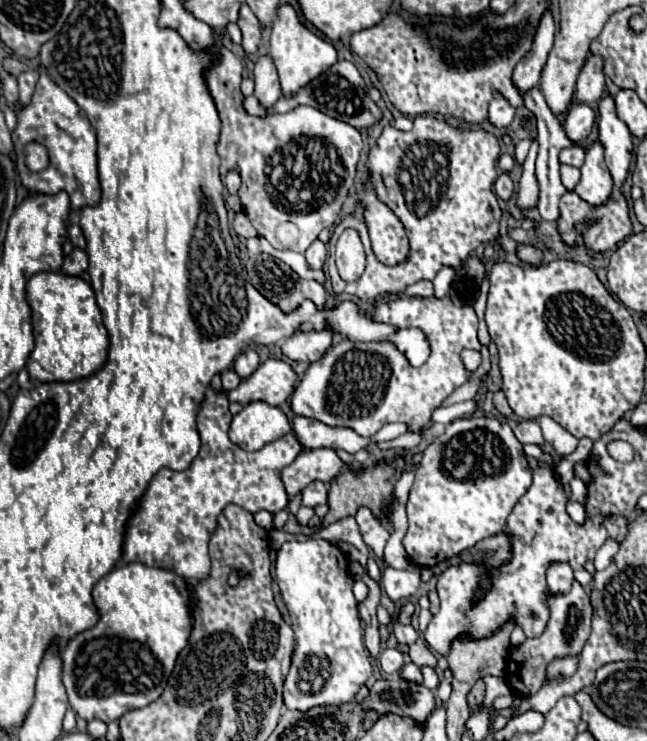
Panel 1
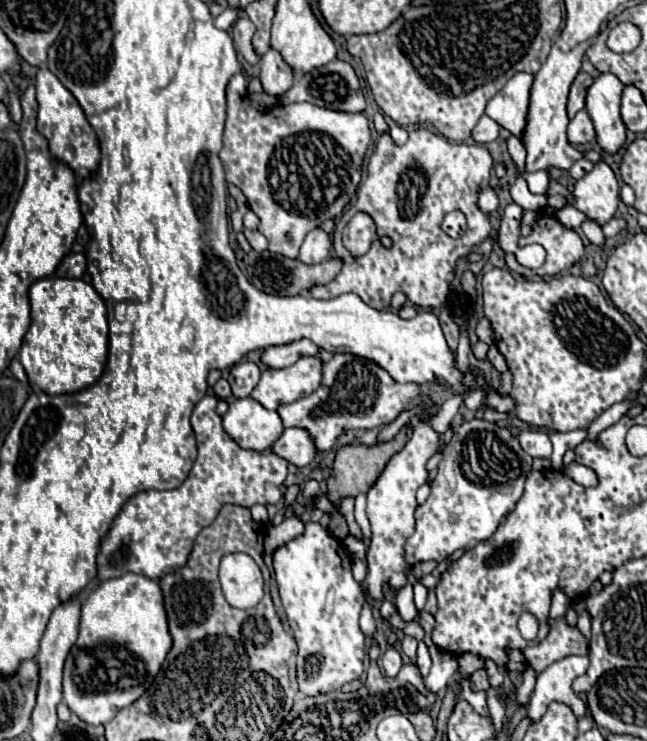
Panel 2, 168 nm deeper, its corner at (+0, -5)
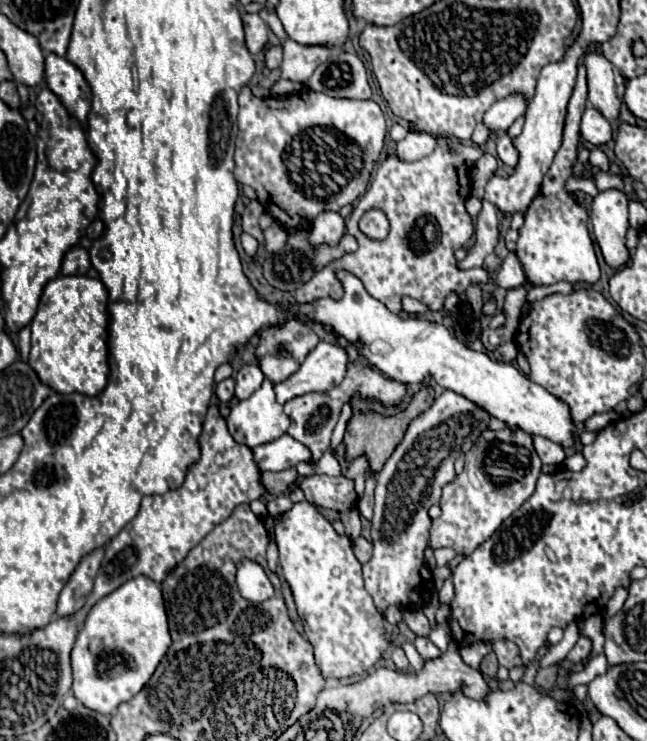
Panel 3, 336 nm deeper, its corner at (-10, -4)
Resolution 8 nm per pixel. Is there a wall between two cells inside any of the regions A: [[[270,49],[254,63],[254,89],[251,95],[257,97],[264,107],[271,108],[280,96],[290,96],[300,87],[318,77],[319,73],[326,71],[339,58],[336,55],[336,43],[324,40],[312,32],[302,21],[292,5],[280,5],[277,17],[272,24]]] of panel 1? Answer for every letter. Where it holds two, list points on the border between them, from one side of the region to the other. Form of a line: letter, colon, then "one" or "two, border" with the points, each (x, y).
A: two, border (267, 52), (277, 71), (283, 95)

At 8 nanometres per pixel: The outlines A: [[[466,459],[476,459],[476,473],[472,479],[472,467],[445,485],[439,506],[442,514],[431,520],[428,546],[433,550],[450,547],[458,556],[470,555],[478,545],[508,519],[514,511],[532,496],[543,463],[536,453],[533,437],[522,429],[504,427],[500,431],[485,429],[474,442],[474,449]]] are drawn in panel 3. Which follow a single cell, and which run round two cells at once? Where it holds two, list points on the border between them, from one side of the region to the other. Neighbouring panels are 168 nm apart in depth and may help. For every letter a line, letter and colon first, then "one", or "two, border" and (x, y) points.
A: one

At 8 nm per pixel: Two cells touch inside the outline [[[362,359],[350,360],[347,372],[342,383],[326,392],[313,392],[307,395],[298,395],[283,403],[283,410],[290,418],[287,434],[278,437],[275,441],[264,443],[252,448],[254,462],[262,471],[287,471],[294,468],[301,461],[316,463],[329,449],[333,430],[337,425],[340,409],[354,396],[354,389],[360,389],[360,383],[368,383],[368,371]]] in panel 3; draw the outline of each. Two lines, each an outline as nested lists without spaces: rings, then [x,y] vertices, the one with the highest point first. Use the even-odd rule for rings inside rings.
[[[362,359],[350,360],[347,372],[342,383],[326,392],[313,392],[307,395],[298,395],[283,403],[283,410],[290,418],[287,435],[292,436],[308,447],[311,454],[311,463],[316,463],[329,449],[333,430],[337,425],[340,409],[354,396],[354,389],[360,389],[360,383],[368,383],[368,371]]]
[[[284,434],[275,441],[252,448],[254,462],[262,471],[287,471],[301,461],[311,462],[308,447],[292,436]]]

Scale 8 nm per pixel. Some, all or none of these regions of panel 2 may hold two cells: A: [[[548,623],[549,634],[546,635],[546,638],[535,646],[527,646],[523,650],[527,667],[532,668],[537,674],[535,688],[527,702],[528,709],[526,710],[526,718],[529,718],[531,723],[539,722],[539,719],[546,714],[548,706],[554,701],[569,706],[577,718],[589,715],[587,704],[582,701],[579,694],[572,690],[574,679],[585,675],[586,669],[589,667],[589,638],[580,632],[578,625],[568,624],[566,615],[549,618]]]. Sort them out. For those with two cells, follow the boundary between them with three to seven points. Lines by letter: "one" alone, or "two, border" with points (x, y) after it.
A: two, border (587, 655), (566, 655), (553, 661), (537, 674)

